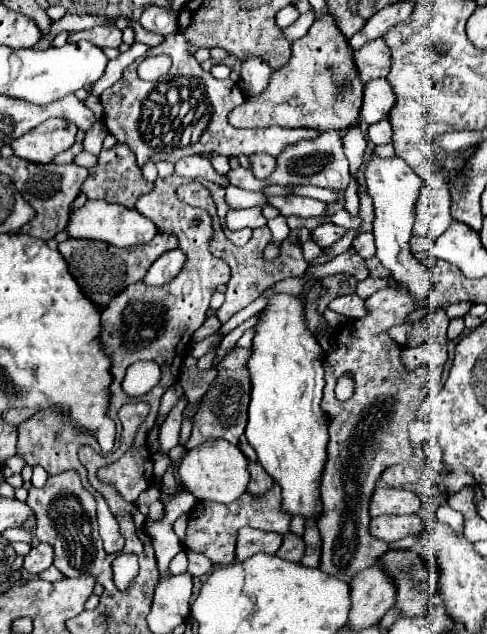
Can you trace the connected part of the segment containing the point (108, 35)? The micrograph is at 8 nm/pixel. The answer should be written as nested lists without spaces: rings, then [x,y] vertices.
[[[94,26],[90,30],[84,30],[84,32],[70,32],[68,36],[68,42],[74,44],[78,40],[88,40],[92,44],[96,44],[98,48],[118,48],[122,44],[122,30],[112,26],[112,28],[106,28],[106,26]]]

